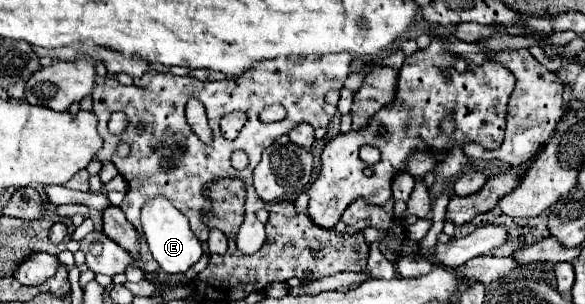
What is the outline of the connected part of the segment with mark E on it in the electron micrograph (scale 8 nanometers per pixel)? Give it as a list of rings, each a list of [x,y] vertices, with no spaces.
[[[163,195],[153,197],[141,207],[141,227],[143,227],[143,235],[145,235],[145,241],[149,245],[153,259],[159,263],[159,267],[165,273],[169,275],[185,273],[193,263],[201,259],[201,253],[203,253],[201,243],[193,235],[187,217],[181,215],[179,209],[175,209],[167,197]]]

